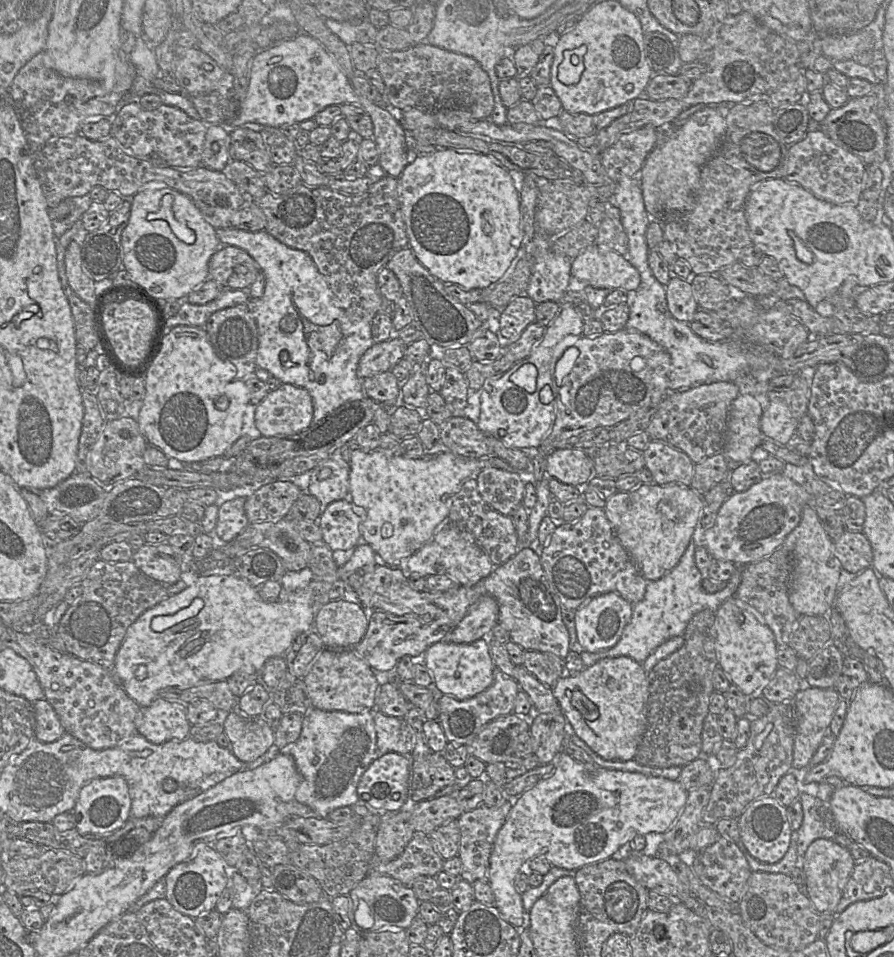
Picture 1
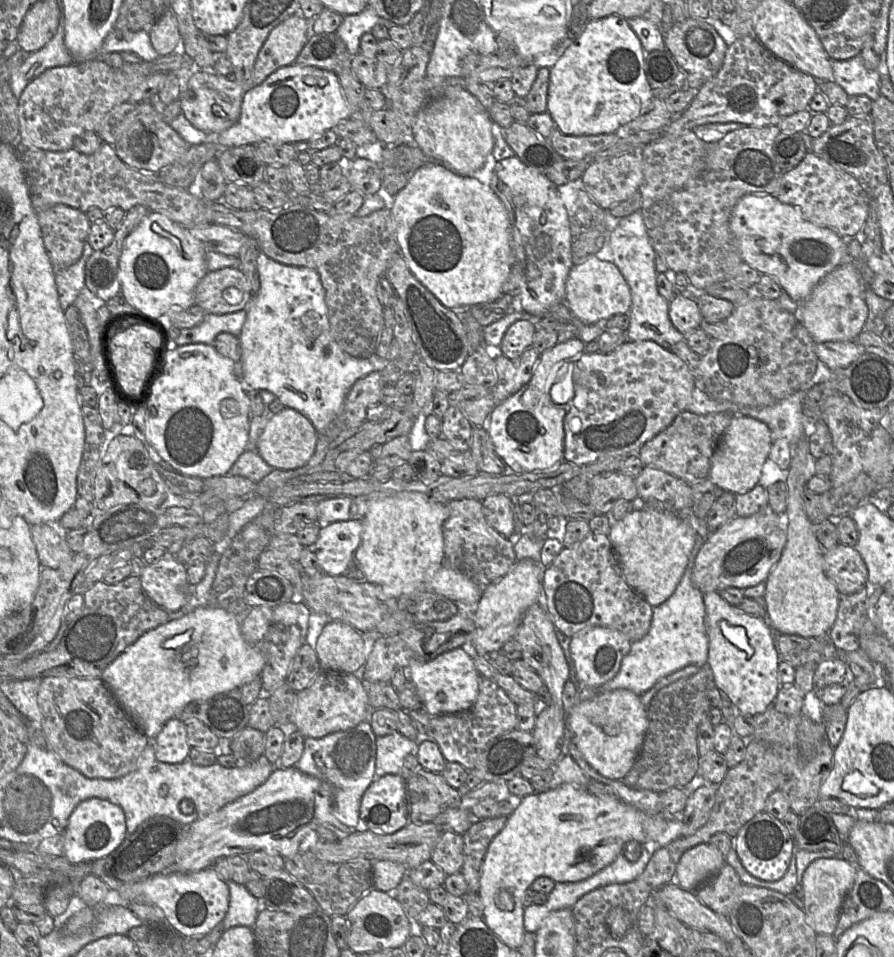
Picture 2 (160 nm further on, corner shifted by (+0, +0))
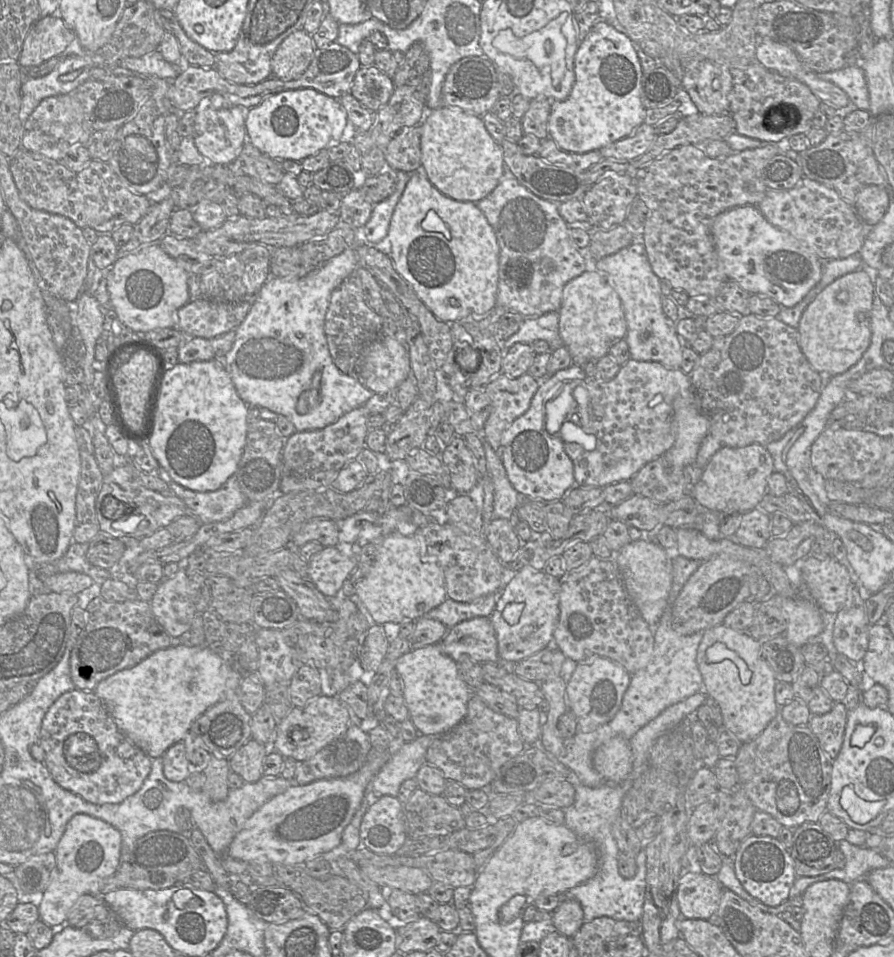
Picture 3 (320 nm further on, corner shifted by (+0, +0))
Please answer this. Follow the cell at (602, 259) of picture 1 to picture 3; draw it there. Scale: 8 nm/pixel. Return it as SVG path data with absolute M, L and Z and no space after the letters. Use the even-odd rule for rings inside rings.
M586 269L564 286L558 315L559 335L571 358L597 361L608 355L612 345L626 335L621 300L604 275L596 270Z

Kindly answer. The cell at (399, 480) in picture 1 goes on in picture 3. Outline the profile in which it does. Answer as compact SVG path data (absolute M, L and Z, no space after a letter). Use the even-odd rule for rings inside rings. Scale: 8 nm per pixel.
M421 529L412 535L392 532L382 537L376 546L377 556L372 568L363 579L355 583L355 591L368 610L371 623L383 626L388 622L401 624L405 621L416 621L421 617L427 617L432 609L447 599L443 572L437 559L427 552Z

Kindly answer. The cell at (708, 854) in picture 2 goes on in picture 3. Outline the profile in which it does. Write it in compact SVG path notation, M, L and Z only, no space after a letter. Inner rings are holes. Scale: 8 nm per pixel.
M684 871L677 886L677 901L682 917L709 920L717 913L723 886L714 876Z

